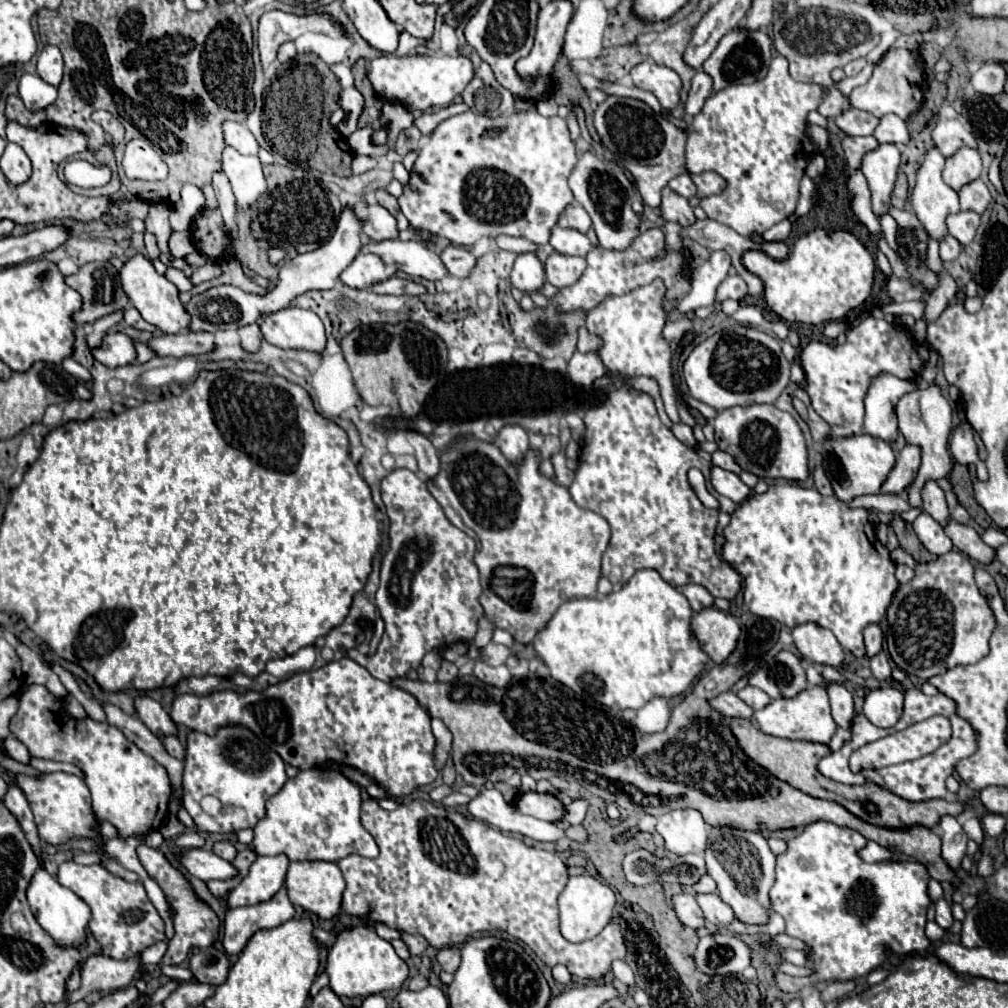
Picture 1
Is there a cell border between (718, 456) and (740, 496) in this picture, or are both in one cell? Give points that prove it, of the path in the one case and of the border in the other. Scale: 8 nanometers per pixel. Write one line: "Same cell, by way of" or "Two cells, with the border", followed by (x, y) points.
Two cells, with the border (712, 466), (720, 467), (725, 471), (731, 471), (731, 473), (736, 473), (739, 476)

